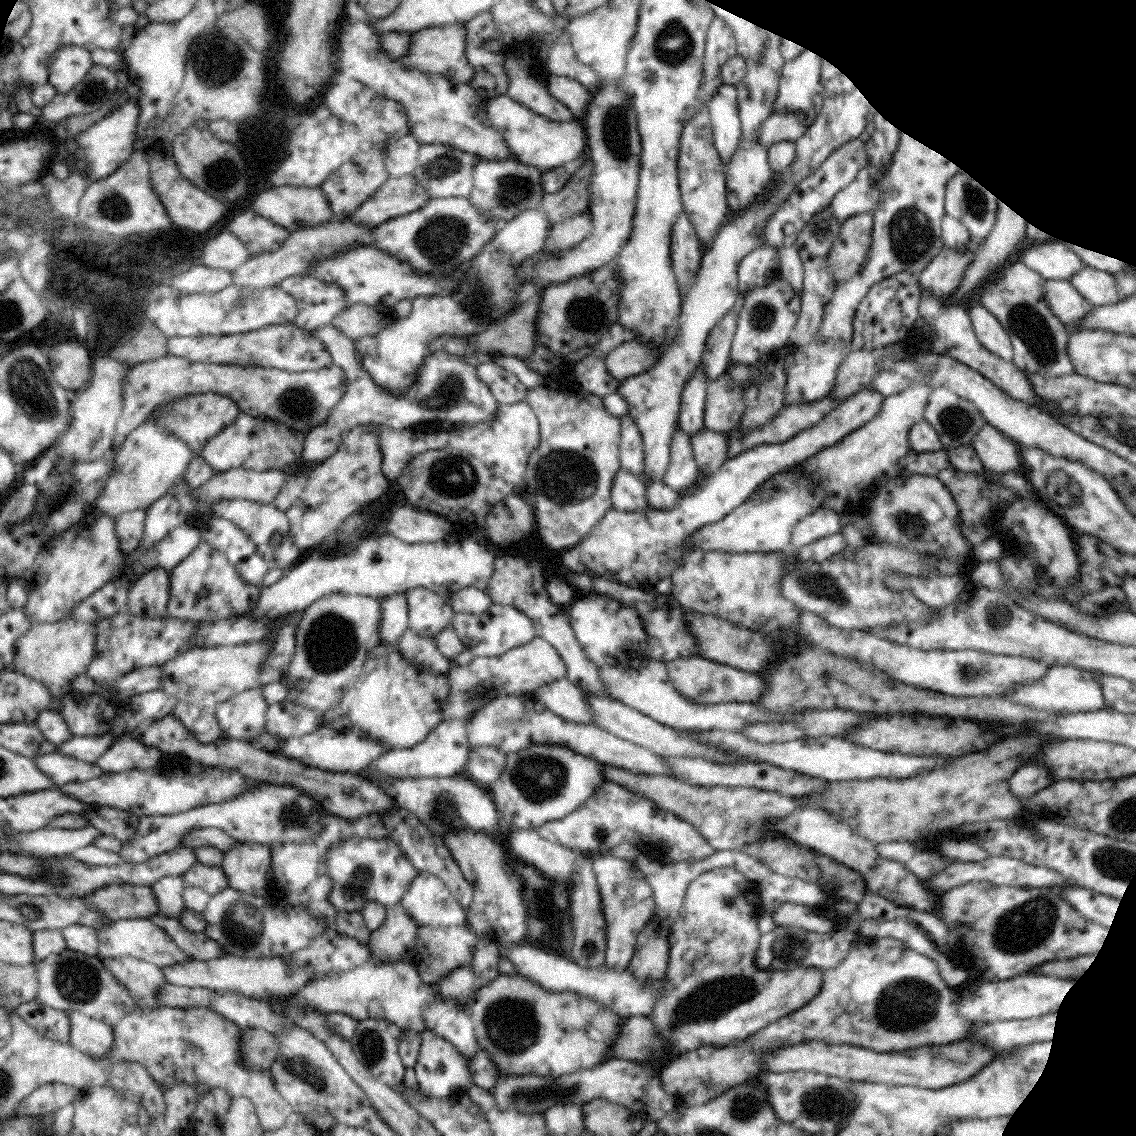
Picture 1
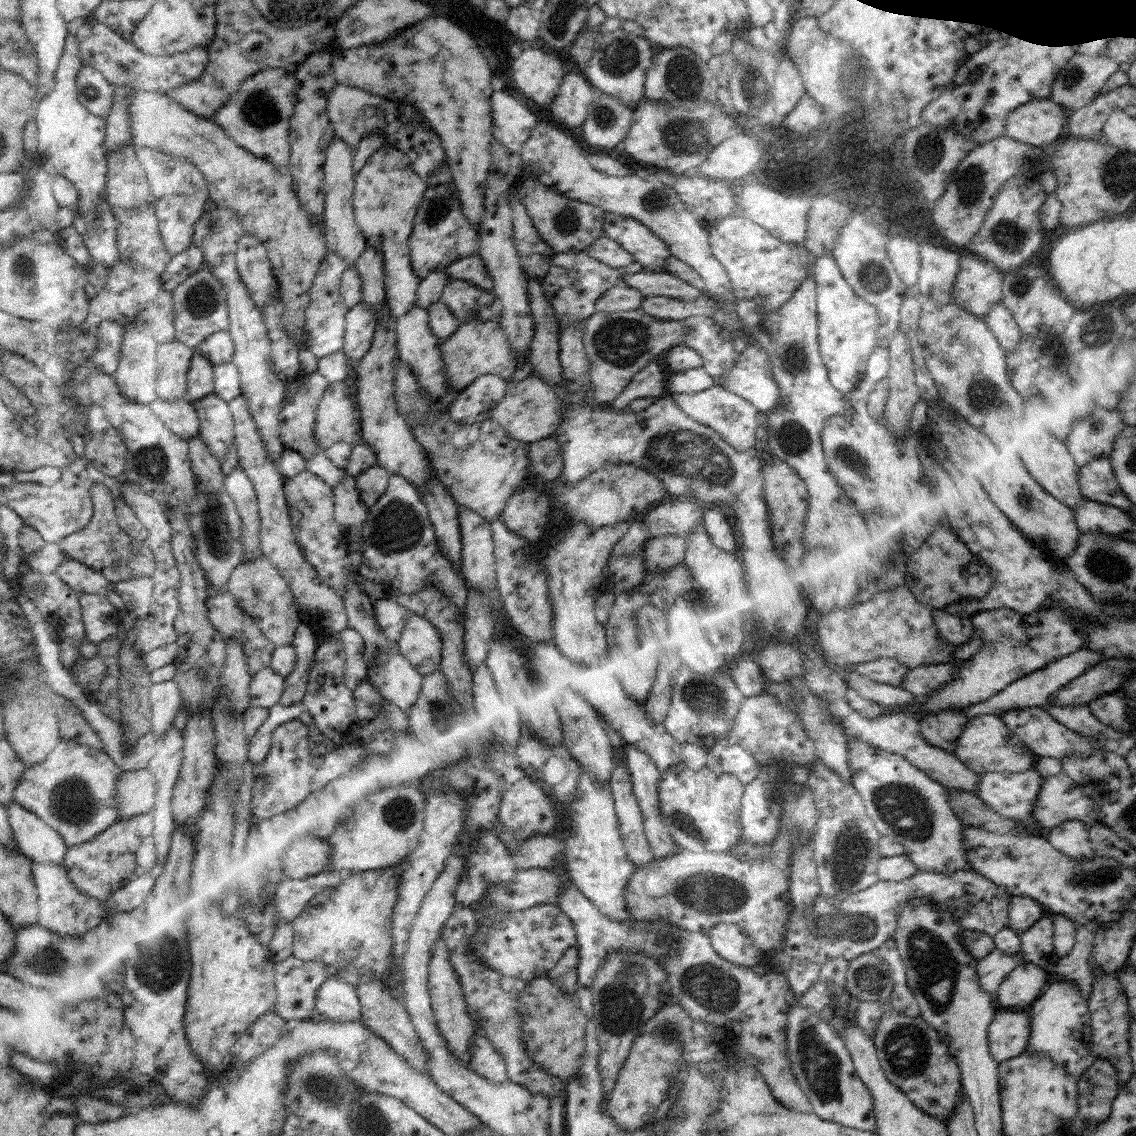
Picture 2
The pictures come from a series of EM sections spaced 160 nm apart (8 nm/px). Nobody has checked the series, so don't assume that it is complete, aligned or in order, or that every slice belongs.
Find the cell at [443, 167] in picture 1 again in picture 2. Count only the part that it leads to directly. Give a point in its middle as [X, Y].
[1096, 437]

